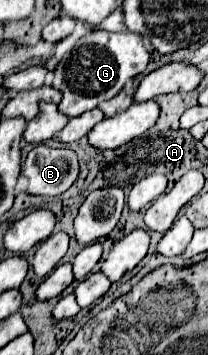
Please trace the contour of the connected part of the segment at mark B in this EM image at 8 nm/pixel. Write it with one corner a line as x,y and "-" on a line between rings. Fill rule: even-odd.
35,146
23,164
23,176
29,180
27,194
61,196
77,180
77,154
69,148

